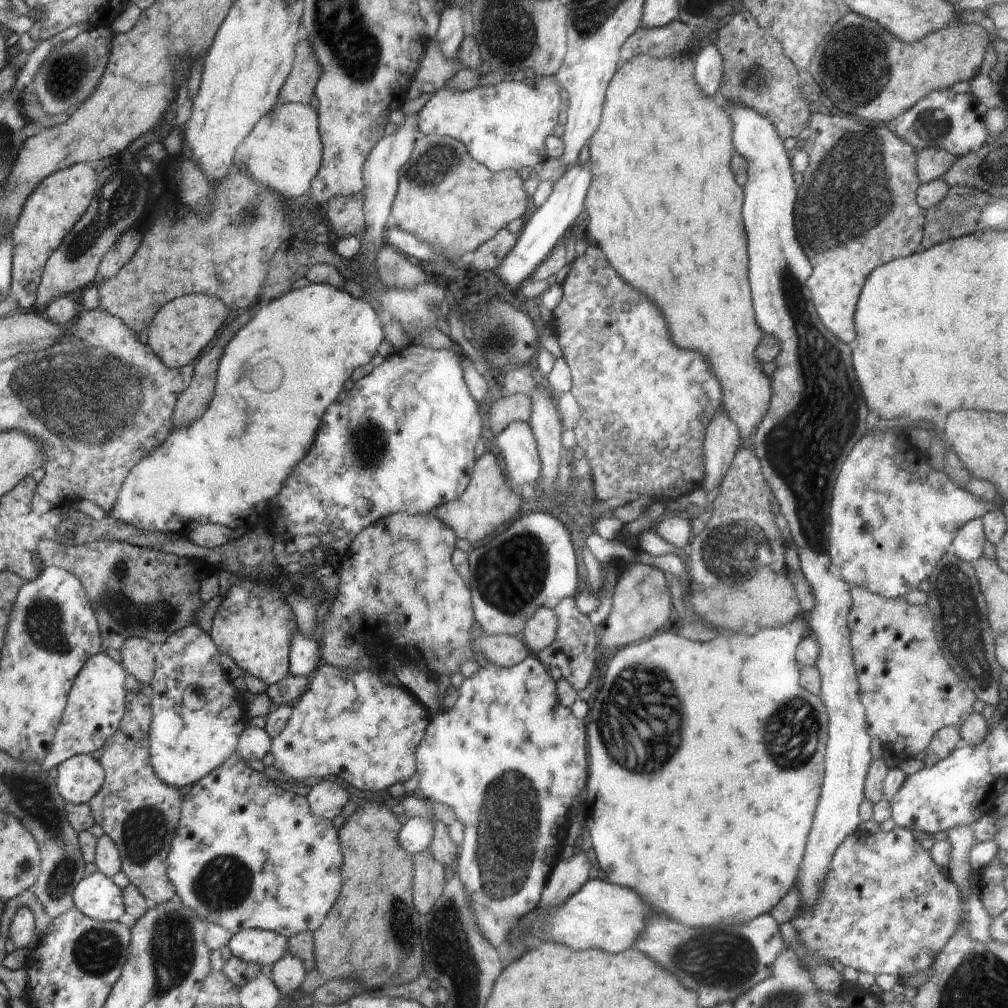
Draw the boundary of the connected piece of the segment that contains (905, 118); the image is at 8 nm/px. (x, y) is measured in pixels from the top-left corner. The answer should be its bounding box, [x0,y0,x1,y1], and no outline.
[892,89,989,158]

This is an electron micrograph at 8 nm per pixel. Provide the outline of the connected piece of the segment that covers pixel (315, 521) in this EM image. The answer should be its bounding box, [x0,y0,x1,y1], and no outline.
[279,342,483,537]

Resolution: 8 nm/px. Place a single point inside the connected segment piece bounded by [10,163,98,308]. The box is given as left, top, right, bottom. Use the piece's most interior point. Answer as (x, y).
(52, 210)

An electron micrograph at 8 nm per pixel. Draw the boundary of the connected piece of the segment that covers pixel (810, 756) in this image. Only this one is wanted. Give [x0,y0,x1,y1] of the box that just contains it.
[582,613,827,928]

